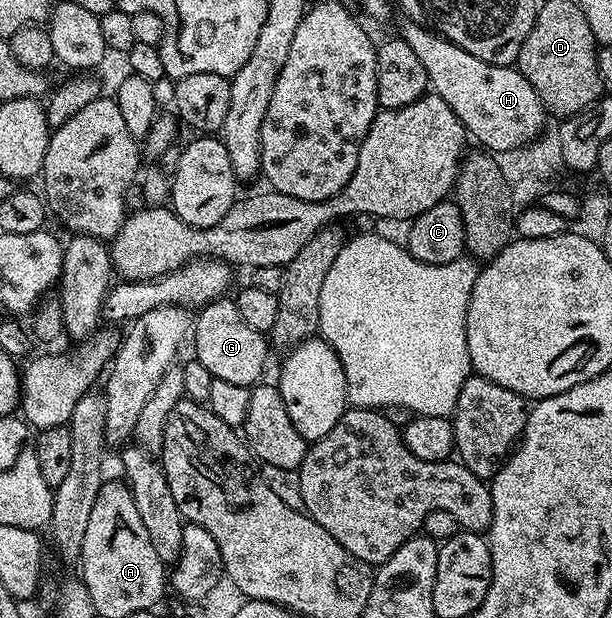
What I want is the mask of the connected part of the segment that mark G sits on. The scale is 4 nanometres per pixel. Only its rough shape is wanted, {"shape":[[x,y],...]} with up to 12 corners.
{"shape":[[233,298],[191,324],[195,359],[215,380],[252,386],[271,344]]}

